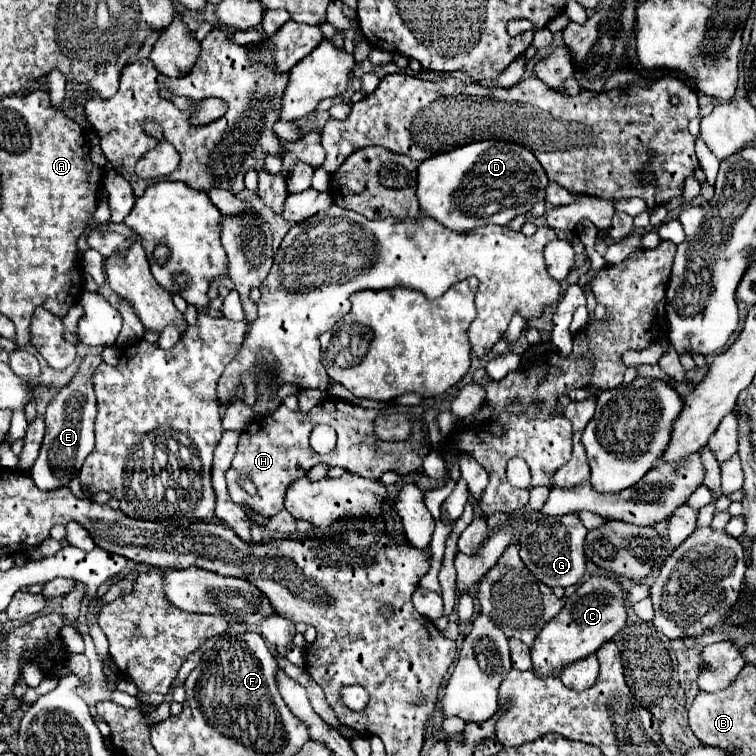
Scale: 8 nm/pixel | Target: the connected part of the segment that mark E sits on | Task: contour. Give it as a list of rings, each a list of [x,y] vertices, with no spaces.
[[[101,356],[83,358],[73,380],[67,386],[63,386],[47,406],[47,414],[45,414],[47,432],[43,438],[39,458],[37,458],[35,466],[31,468],[31,478],[35,480],[39,490],[49,492],[53,488],[67,486],[79,474],[85,458],[93,452],[93,446],[95,446],[93,424],[95,424],[97,408],[95,408],[91,376],[99,364],[101,364]]]

